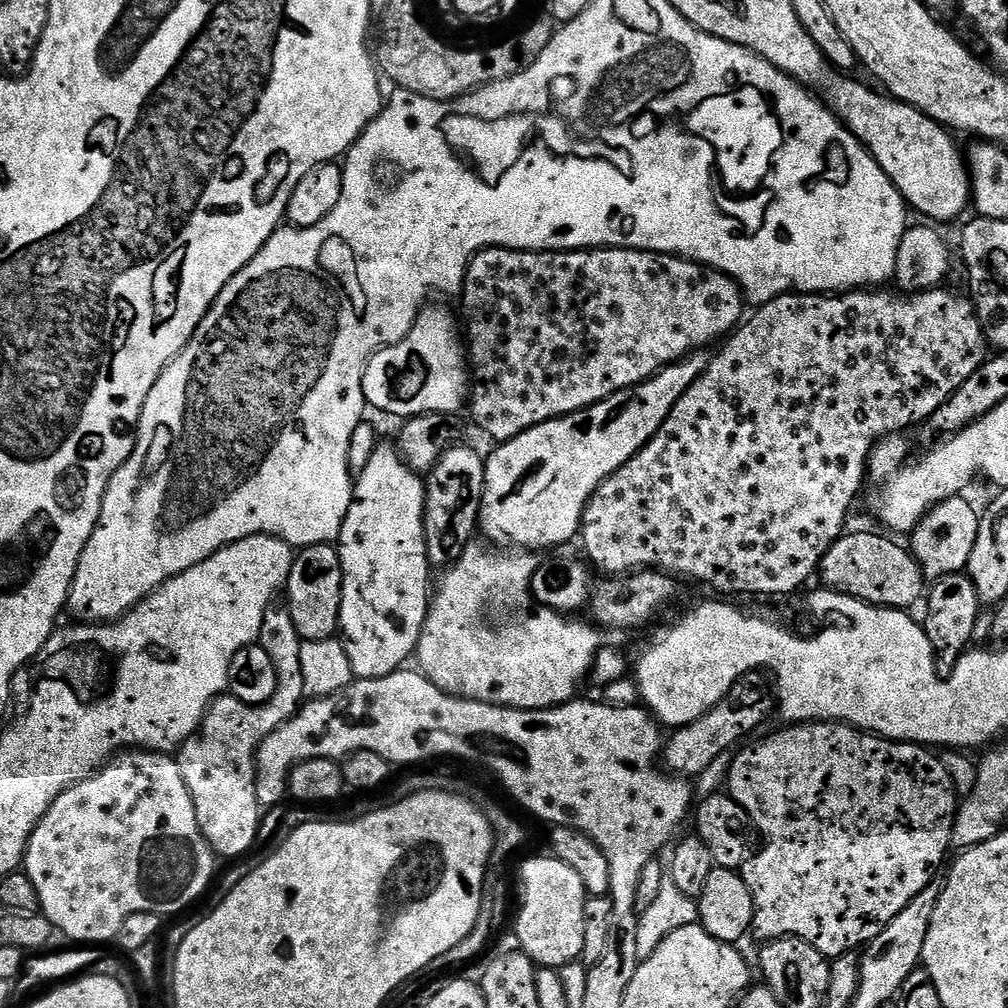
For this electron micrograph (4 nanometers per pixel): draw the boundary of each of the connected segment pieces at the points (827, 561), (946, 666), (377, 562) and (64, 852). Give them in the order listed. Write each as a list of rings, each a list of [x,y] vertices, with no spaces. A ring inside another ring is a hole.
[[[852,532],[840,536],[826,550],[820,562],[818,580],[825,589],[865,600],[881,608],[911,609],[911,604],[921,603],[926,592],[926,577],[920,563],[907,547],[895,544],[888,534]],[[892,539],[892,540],[891,540]]]
[[[951,572],[942,576],[927,589],[926,604],[928,613],[922,617],[924,633],[930,638],[936,658],[936,673],[947,678],[956,668],[957,662],[969,651],[972,635],[976,632],[976,619],[980,616],[982,605],[974,590],[972,579],[966,574]]]
[[[384,442],[377,443],[374,454],[370,456],[370,462],[366,462],[366,470],[355,477],[352,489],[352,505],[346,514],[346,518],[340,527],[338,551],[342,562],[342,602],[340,603],[340,626],[344,649],[350,654],[350,666],[353,677],[357,680],[369,680],[370,678],[386,678],[390,674],[401,671],[407,660],[413,659],[416,647],[420,645],[420,635],[424,632],[424,624],[428,621],[430,611],[430,595],[428,596],[428,572],[430,565],[426,554],[426,538],[424,537],[424,503],[426,502],[426,484],[421,473],[413,472],[403,460],[399,451]]]
[[[124,750],[119,753],[115,758],[108,761],[99,772],[88,777],[87,780],[73,784],[72,787],[67,788],[60,797],[57,798],[55,802],[50,806],[50,810],[46,810],[46,814],[38,822],[38,826],[34,830],[34,834],[30,838],[28,843],[28,849],[24,855],[24,862],[22,865],[23,871],[27,872],[30,882],[34,882],[34,890],[38,890],[38,902],[40,903],[40,910],[42,915],[48,919],[53,929],[57,933],[60,932],[64,936],[69,936],[72,940],[80,940],[76,942],[83,942],[88,946],[100,946],[103,940],[108,940],[108,942],[115,941],[118,930],[122,926],[122,922],[126,922],[126,918],[130,918],[130,914],[158,914],[161,918],[168,918],[172,916],[175,912],[180,912],[183,908],[188,908],[204,891],[208,888],[208,883],[212,880],[212,871],[216,868],[216,863],[218,863],[217,857],[212,851],[212,847],[206,842],[206,838],[202,834],[202,830],[198,830],[198,818],[196,817],[196,811],[194,810],[194,802],[190,798],[190,790],[186,790],[186,782],[182,782],[182,774],[180,773],[180,768],[176,765],[175,759],[171,755],[165,754],[163,752],[146,752],[143,750]]]

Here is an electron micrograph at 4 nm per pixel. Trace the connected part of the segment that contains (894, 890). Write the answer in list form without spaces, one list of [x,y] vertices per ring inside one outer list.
[[[813,722],[810,724],[784,726],[781,732],[776,732],[773,736],[768,736],[765,740],[760,740],[757,744],[750,745],[749,748],[743,748],[744,747],[741,747],[739,751],[733,755],[732,765],[728,771],[728,778],[726,781],[726,792],[727,795],[734,797],[735,800],[744,807],[744,813],[747,814],[749,821],[754,825],[755,831],[757,828],[757,830],[764,835],[764,845],[761,846],[760,853],[758,853],[757,856],[755,853],[751,858],[745,860],[742,869],[744,881],[750,890],[752,901],[754,902],[754,918],[752,919],[751,931],[753,933],[757,932],[762,938],[761,941],[767,942],[769,940],[782,940],[785,938],[804,940],[810,946],[814,946],[818,949],[824,956],[835,958],[842,955],[844,952],[851,952],[871,942],[872,939],[926,887],[926,885],[933,883],[935,876],[932,875],[935,874],[936,867],[943,862],[944,855],[947,854],[948,850],[950,851],[950,847],[952,846],[952,828],[955,825],[958,809],[958,793],[956,789],[952,787],[950,774],[946,774],[946,766],[942,766],[939,755],[934,754],[934,756],[931,756],[931,754],[928,753],[931,751],[929,751],[927,747],[918,744],[906,744],[895,740],[886,740],[883,736],[869,734],[860,731],[859,728],[853,728],[851,724],[838,724],[835,722]]]

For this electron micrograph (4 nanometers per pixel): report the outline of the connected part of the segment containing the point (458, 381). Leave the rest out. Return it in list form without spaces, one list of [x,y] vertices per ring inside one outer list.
[[[429,303],[402,342],[383,348],[368,359],[362,390],[369,409],[377,408],[399,418],[431,412],[459,413],[470,396],[470,364],[455,314],[444,304]]]

